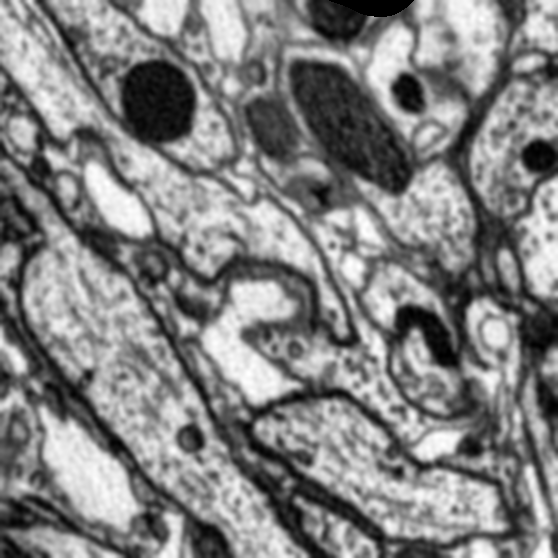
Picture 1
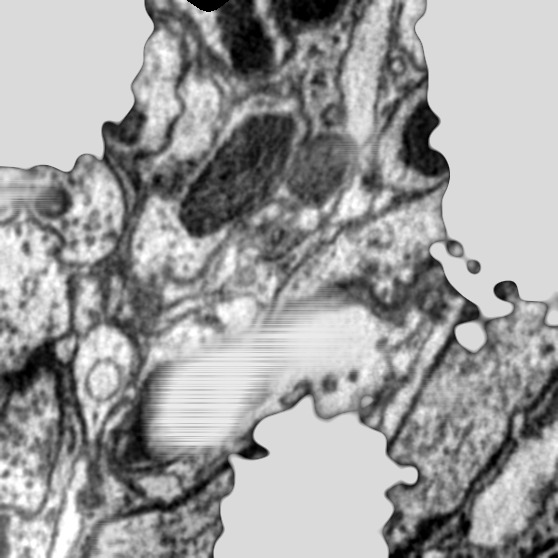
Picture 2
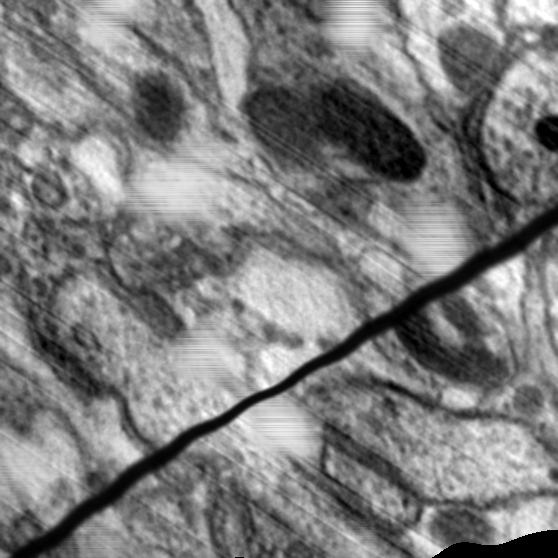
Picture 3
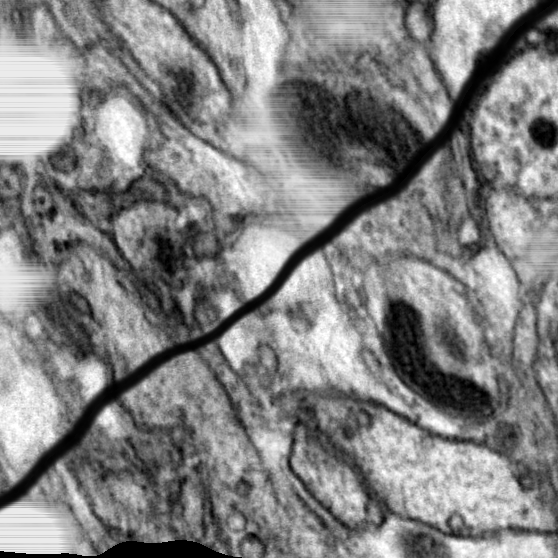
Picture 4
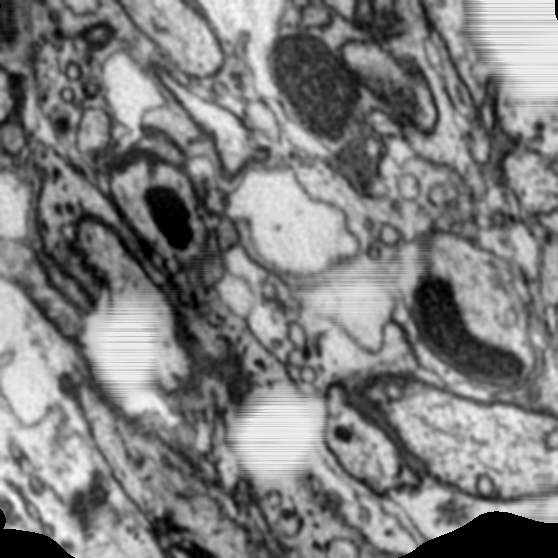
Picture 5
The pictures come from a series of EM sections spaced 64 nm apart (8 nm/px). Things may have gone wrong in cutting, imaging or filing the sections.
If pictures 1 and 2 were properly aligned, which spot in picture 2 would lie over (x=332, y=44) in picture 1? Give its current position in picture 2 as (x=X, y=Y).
(x=258, y=86)

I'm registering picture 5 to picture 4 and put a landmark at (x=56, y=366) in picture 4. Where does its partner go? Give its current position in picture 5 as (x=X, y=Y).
(x=59, y=326)

